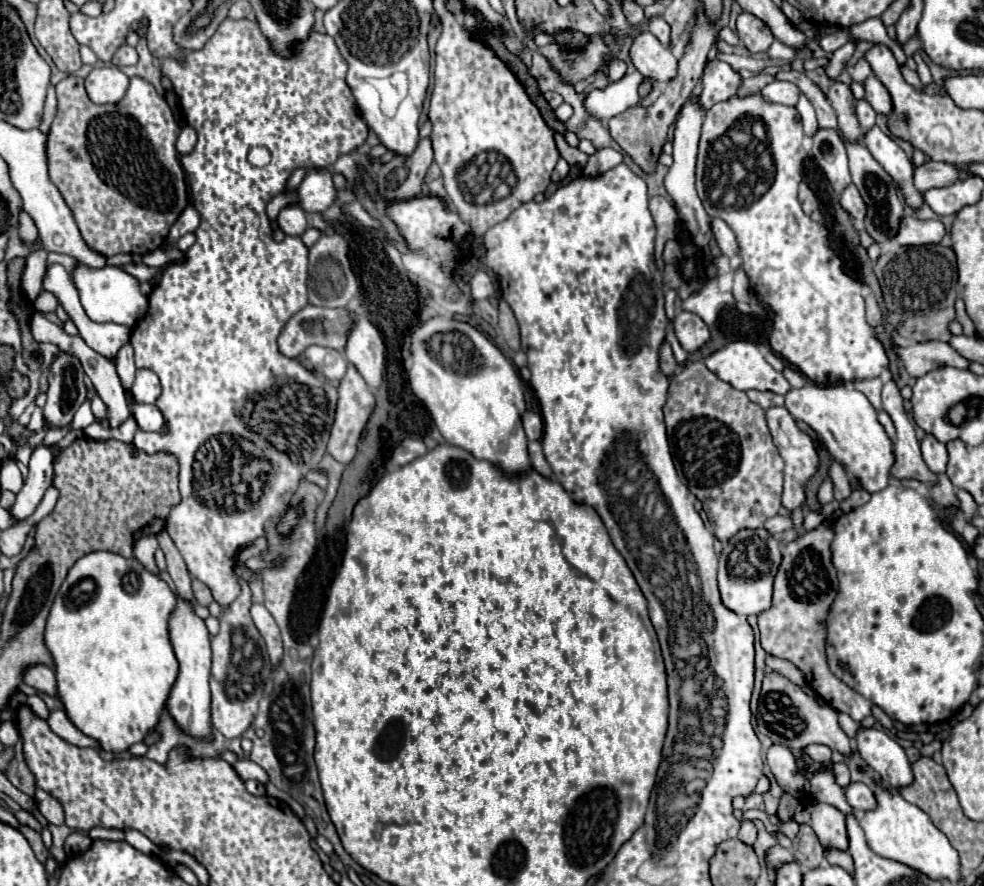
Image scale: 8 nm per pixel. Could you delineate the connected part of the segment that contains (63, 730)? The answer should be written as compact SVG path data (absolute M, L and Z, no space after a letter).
M62 709L50 711L48 725L50 725L50 729L58 737L62 737L64 741L68 741L72 745L78 745L78 747L98 747L98 745L94 745L94 741L90 741L90 737L86 737L84 733L78 733L78 729L74 729L74 725L70 725L70 719L66 717L66 713Z

